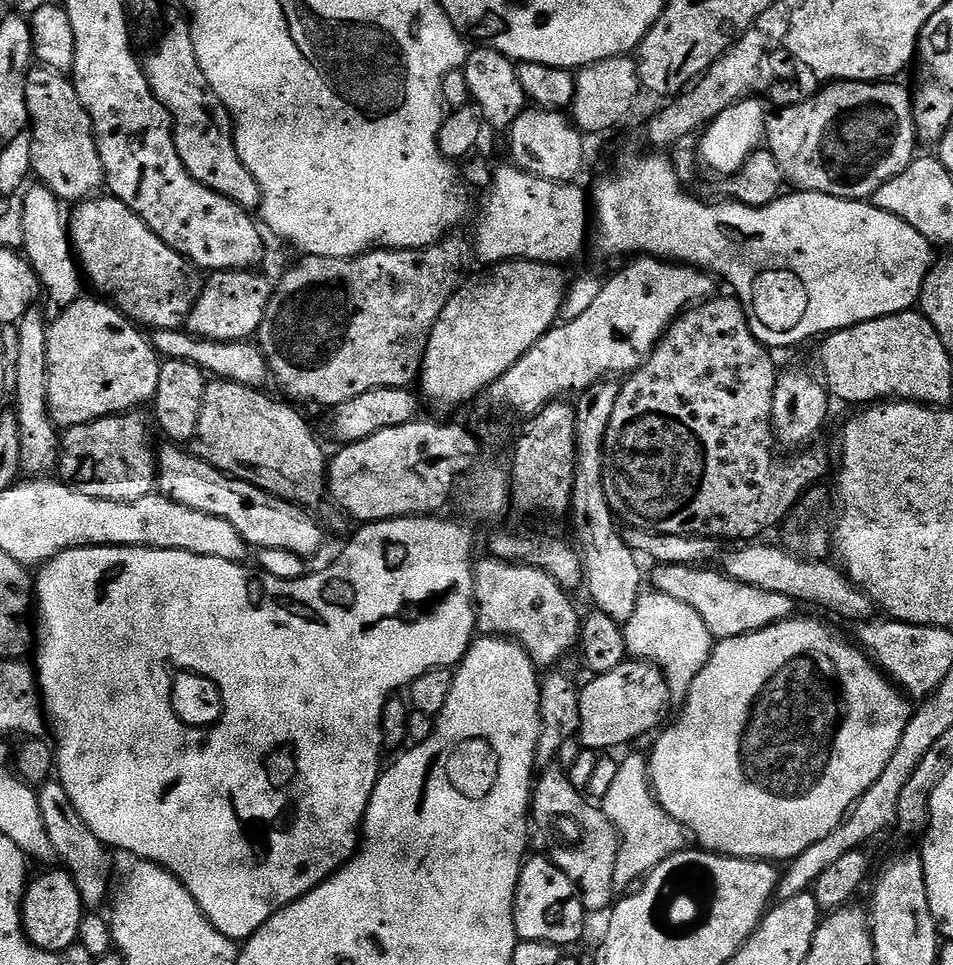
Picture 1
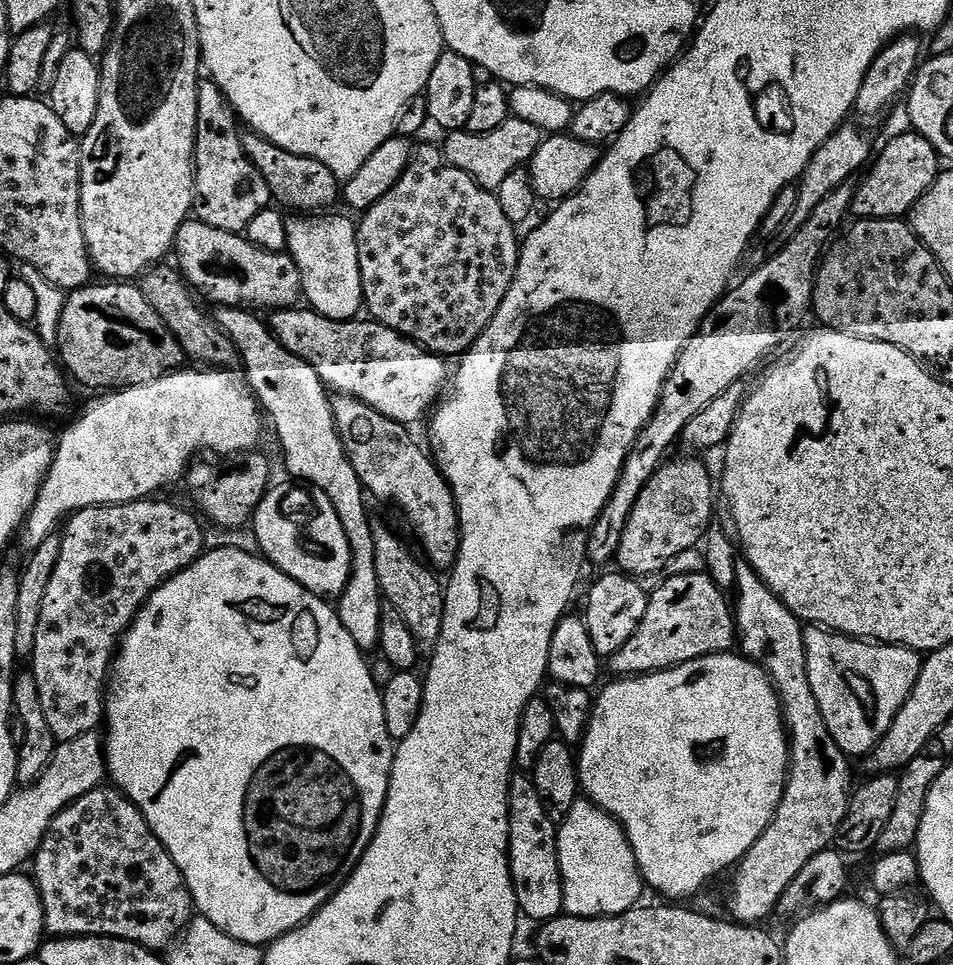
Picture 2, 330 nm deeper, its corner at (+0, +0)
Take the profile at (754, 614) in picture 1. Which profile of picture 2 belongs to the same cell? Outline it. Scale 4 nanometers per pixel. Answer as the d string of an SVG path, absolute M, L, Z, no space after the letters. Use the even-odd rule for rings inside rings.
M819 626L805 627L804 645L810 686L834 742L838 742L849 758L867 757L890 730L898 710L914 690L921 653L895 644L853 638Z

